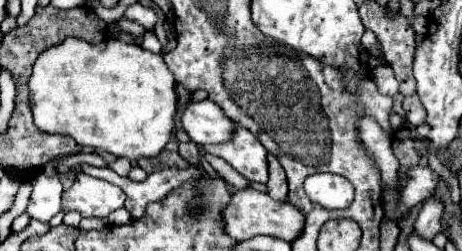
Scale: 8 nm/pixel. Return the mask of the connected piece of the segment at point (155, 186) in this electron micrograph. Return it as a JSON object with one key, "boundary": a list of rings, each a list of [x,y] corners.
{"boundary":[[[82,164],[80,170],[94,176],[94,178],[108,180],[110,184],[122,188],[124,194],[126,194],[124,208],[132,214],[134,220],[140,220],[144,216],[146,204],[162,202],[174,188],[180,188],[182,184],[186,184],[190,180],[202,178],[202,172],[198,168],[186,168],[186,170],[164,168],[164,170],[156,170],[156,172],[148,174],[148,178],[142,180],[142,182],[134,182],[128,176],[126,178],[118,176],[110,168],[96,168],[96,166]]]}

